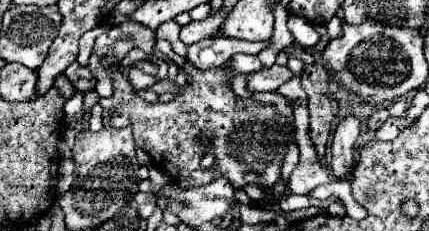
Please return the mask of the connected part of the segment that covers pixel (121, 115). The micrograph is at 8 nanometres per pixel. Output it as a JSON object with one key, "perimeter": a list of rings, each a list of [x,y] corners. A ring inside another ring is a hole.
{"perimeter":[[[118,62],[114,66],[110,64],[108,70],[114,94],[110,98],[100,98],[98,104],[104,110],[112,112],[110,126],[131,127],[136,148],[146,150],[156,166],[164,170],[174,182],[186,182],[186,186],[204,186],[218,174],[222,174],[230,180],[234,188],[242,190],[248,182],[256,182],[258,186],[270,186],[278,180],[288,144],[288,130],[284,118],[270,104],[254,104],[246,110],[234,110],[236,94],[228,86],[228,76],[224,68],[196,70],[190,62],[184,62],[186,86],[182,90],[182,96],[174,98],[174,102],[146,102],[138,96],[138,90],[122,74],[122,66]],[[200,134],[206,134],[212,142],[212,154],[218,156],[216,170],[200,168]]]}

